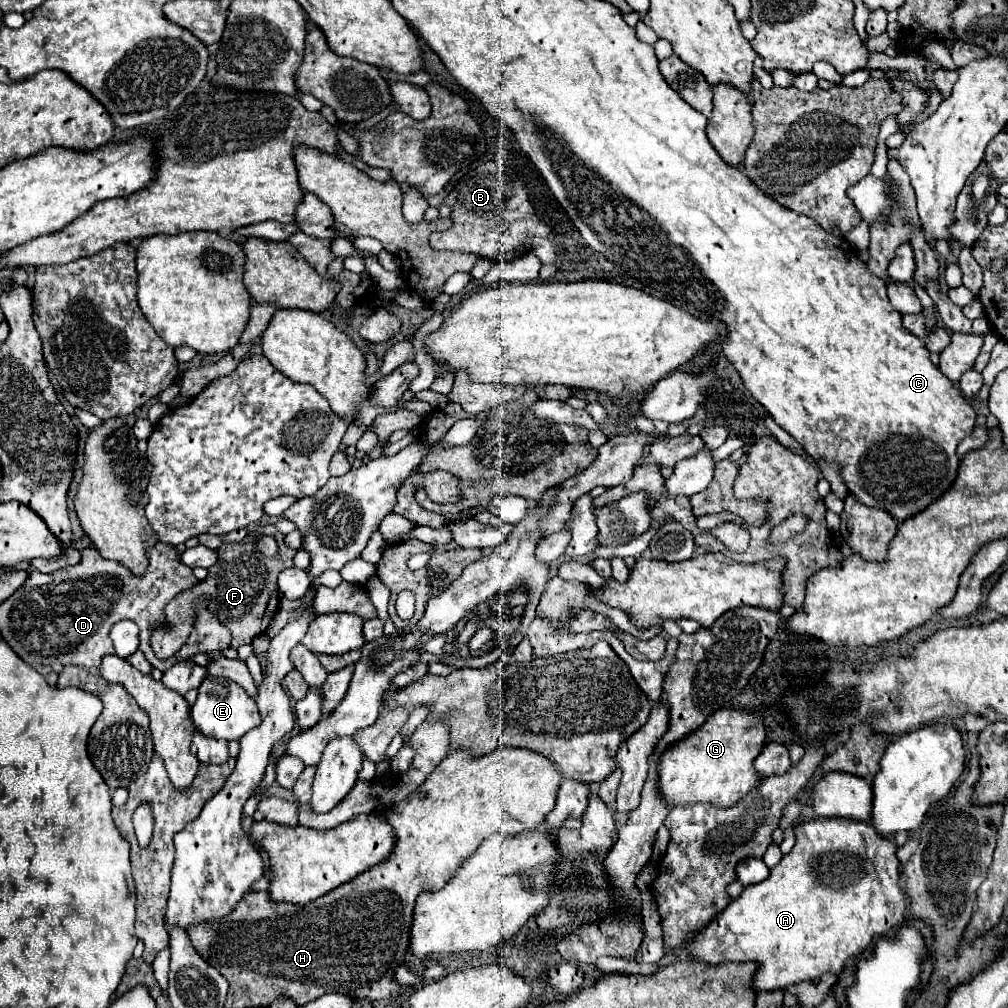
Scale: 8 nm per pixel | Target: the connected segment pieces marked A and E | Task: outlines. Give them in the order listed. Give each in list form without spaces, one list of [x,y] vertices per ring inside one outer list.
[[[816,818],[798,824],[794,834],[794,848],[770,870],[770,878],[744,888],[690,944],[694,958],[706,964],[756,960],[760,964],[752,982],[756,992],[784,990],[802,980],[814,982],[828,972],[840,974],[848,958],[858,956],[874,938],[900,926],[908,912],[908,896],[904,896],[900,886],[902,864],[896,856],[898,846],[892,838],[884,840],[884,836],[876,836],[872,824],[846,818]]]
[[[206,678],[198,688],[198,700],[190,710],[190,720],[196,730],[200,730],[204,736],[216,738],[216,740],[240,740],[248,730],[256,728],[260,724],[260,712],[256,708],[256,700],[240,688],[240,684],[232,680],[220,680],[220,678]]]

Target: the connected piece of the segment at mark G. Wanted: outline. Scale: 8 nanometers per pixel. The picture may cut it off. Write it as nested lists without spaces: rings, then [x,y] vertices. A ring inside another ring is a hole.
[[[724,708],[712,714],[706,724],[672,744],[660,756],[660,792],[666,802],[670,806],[696,802],[712,802],[720,808],[734,806],[762,782],[762,776],[754,768],[754,760],[766,744],[766,734],[766,724],[752,712]]]

